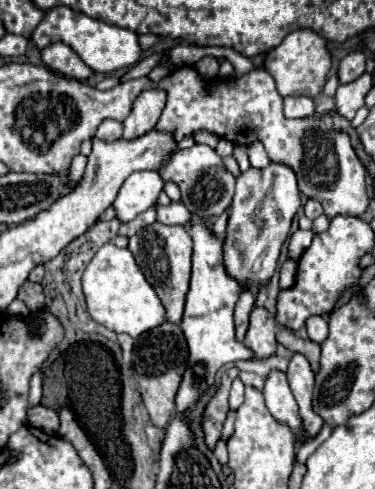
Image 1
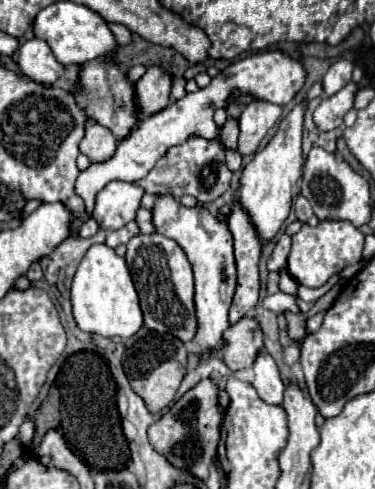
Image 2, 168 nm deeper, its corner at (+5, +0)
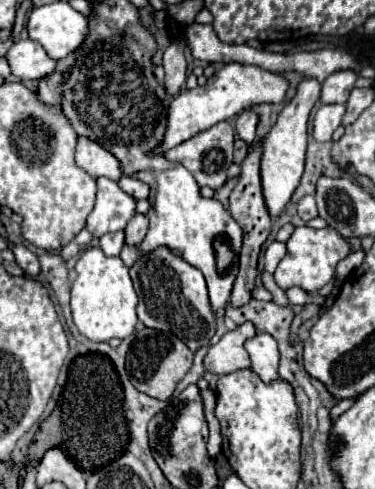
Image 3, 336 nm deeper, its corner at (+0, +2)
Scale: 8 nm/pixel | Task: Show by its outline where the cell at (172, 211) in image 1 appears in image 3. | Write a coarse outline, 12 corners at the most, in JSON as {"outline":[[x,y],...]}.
{"outline":[[138,213],[126,225],[126,245],[140,245],[148,217]]}

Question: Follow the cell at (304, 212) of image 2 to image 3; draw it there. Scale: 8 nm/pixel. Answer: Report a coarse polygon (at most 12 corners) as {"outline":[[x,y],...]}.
{"outline":[[312,195],[298,201],[298,215],[304,221],[318,217]]}

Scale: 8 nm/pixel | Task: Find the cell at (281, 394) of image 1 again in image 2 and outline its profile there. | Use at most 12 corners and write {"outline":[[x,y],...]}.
{"outline":[[261,349],[253,387],[265,403],[283,403],[283,381],[273,357]]}

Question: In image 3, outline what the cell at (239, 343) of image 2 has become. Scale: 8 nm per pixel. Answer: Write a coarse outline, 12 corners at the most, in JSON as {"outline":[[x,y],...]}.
{"outline":[[250,321],[222,335],[204,357],[206,371],[248,369]]}

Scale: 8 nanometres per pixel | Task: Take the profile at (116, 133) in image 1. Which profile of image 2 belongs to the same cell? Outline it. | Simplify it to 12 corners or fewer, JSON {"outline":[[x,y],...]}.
{"outline":[[87,123],[79,151],[91,163],[111,159],[117,139],[97,123]]}

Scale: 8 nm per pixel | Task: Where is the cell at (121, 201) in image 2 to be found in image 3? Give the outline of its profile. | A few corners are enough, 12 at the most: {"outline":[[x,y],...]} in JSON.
{"outline":[[108,177],[86,229],[94,237],[120,231],[136,215],[136,199]]}

